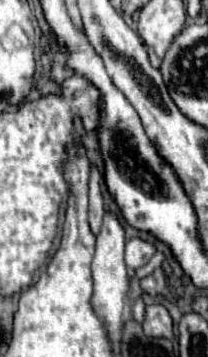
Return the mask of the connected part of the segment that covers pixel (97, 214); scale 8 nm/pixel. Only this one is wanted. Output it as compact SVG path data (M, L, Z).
M93 168L91 180L89 180L89 228L93 230L95 236L101 230L103 214L105 212L103 212L103 198L101 198L101 190L99 190L99 170Z

